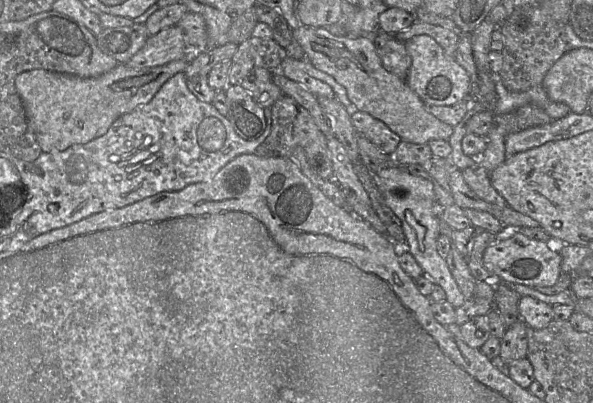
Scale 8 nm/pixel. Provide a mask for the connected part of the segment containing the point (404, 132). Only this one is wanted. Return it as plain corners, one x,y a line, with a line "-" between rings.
299,24
292,29
293,39
301,46
305,58
318,70
332,76
347,92
349,100
361,112
370,114
382,121
390,130
399,135
402,141
415,144
427,144
431,140
448,140
453,134
454,127
446,124
426,108
426,105
403,80
387,71
378,56
372,37
348,38
335,36
322,27
309,27

